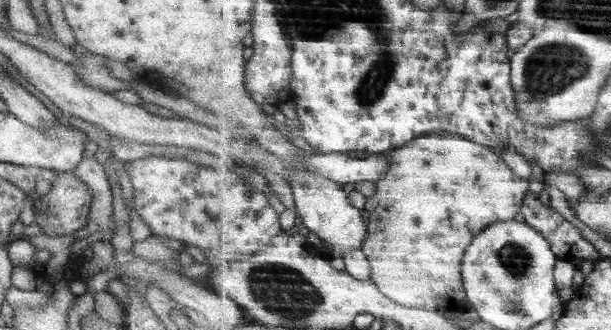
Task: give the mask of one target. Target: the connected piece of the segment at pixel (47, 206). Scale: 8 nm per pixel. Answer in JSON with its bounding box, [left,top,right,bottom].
[36,173,93,235]

